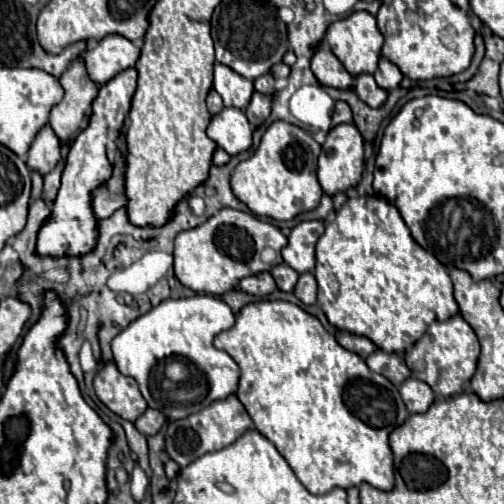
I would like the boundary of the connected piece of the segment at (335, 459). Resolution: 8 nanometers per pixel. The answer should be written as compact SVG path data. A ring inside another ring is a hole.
M254 301L244 305L236 315L234 327L214 337L214 345L238 363L240 383L236 395L252 417L256 429L274 443L298 481L310 493L320 495L334 487L348 489L364 481L382 491L394 487L388 435L410 415L402 403L398 387L384 375L372 373L360 355L340 347L334 335L330 335L314 315L288 301Z

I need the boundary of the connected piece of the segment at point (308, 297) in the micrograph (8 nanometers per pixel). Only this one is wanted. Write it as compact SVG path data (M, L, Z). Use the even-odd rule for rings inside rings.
M302 273L298 277L298 283L294 287L294 295L306 303L306 305L312 305L316 303L316 293L318 293L318 285L316 285L316 279L312 273Z

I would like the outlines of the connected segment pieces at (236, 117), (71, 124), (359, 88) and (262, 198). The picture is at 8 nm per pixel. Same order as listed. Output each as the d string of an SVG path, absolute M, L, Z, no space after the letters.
M224 107L218 115L212 117L206 133L228 155L246 151L252 145L252 129L242 109Z
M76 57L70 67L60 75L60 85L66 93L64 99L52 107L50 125L60 141L66 141L82 129L84 117L90 111L90 105L98 93L98 85L90 79L80 57Z
M358 75L354 79L354 91L370 107L380 107L388 97L388 93L376 85L372 75Z
M274 121L266 129L254 155L236 165L230 179L232 191L260 217L272 217L278 221L292 219L302 211L314 209L324 195L316 177L318 155L320 145L308 131L286 121Z

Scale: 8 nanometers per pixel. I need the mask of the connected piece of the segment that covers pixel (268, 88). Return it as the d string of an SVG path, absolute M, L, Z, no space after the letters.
M268 73L268 75L262 75L254 81L254 89L260 91L260 93L266 93L266 95L272 95L276 89L274 89L274 77Z

